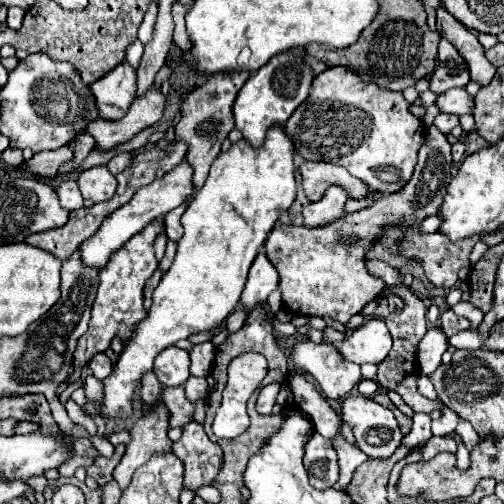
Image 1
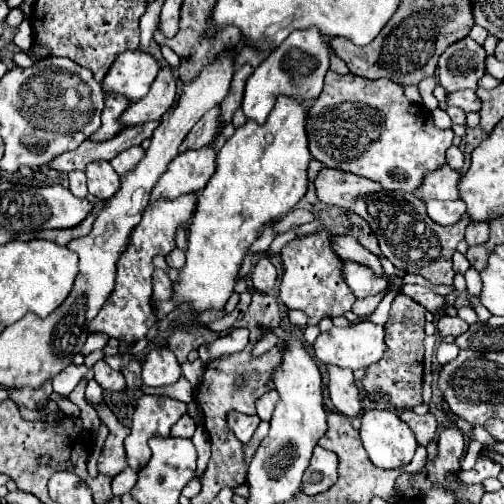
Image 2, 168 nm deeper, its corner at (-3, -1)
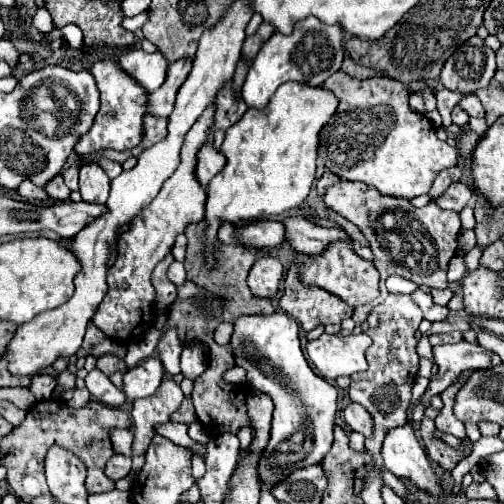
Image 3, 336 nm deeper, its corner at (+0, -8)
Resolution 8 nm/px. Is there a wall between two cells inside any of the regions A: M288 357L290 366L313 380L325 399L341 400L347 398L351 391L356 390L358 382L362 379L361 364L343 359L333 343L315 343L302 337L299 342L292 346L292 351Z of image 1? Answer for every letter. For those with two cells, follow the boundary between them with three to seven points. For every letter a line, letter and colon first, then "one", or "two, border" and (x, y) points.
A: one

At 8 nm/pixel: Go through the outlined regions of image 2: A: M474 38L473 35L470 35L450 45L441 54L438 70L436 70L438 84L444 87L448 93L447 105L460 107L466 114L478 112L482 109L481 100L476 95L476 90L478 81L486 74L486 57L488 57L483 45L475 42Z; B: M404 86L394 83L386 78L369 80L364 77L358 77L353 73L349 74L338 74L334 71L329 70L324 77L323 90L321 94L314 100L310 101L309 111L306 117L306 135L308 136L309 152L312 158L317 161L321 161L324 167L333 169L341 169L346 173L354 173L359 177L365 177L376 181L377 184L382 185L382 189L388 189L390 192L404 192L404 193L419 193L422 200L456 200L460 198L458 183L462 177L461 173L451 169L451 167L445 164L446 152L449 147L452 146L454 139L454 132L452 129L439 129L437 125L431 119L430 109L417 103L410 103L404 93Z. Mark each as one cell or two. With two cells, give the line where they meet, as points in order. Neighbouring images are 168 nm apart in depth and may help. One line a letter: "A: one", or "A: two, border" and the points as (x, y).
A: two, border (475, 91), (464, 88), (448, 94)
B: two, border (444, 164), (424, 177), (419, 187), (419, 192)

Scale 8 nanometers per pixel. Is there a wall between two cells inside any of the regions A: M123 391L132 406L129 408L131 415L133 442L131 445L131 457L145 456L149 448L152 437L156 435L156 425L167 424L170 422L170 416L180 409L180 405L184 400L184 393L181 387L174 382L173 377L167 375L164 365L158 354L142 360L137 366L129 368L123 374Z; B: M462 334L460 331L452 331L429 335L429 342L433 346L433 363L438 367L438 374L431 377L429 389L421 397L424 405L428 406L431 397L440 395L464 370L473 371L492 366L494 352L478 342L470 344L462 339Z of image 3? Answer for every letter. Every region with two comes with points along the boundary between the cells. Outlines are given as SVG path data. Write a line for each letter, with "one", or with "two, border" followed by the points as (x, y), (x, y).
A: two, border (167, 375), (161, 380), (155, 392), (145, 397), (136, 398), (131, 403)
B: two, border (462, 339), (453, 343), (439, 343), (433, 347)

